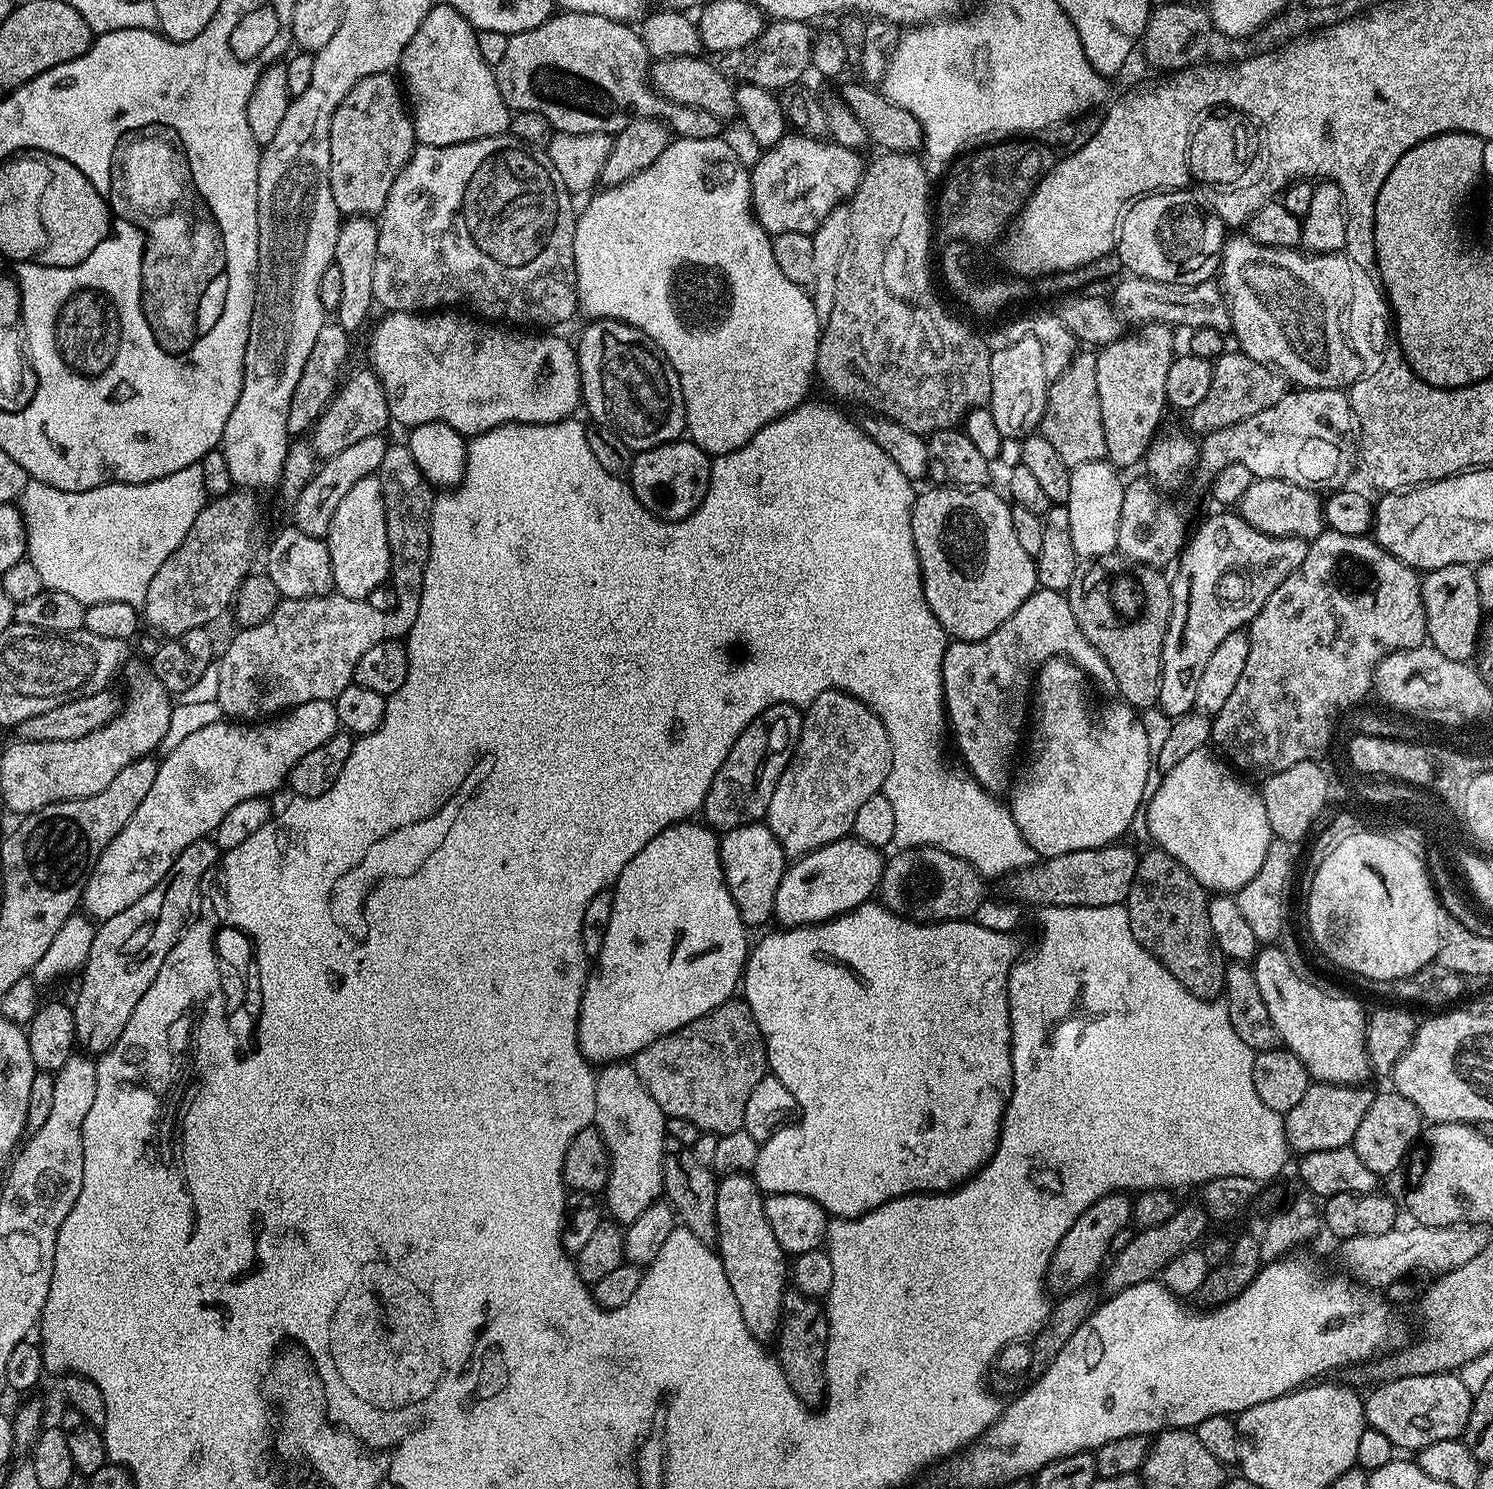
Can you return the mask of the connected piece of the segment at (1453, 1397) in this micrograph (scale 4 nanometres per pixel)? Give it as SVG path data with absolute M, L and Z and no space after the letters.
M1435 1372L1421 1376L1403 1376L1377 1385L1369 1396L1363 1397L1364 1419L1367 1427L1384 1434L1396 1450L1419 1450L1434 1446L1434 1442L1463 1437L1474 1394L1466 1390L1466 1386L1462 1386L1459 1375Z

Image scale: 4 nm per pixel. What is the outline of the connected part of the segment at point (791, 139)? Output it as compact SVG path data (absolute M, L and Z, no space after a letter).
M785 134L773 148L759 153L760 161L750 168L752 177L752 214L772 236L787 232L814 233L830 214L830 210L851 201L860 180L864 177L866 160L854 148L838 146L831 138L817 138L803 134Z

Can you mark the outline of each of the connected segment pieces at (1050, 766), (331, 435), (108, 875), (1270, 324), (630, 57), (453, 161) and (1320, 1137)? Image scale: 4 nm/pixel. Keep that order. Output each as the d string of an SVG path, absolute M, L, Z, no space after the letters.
M1063 658L1047 660L1034 681L1034 719L1030 724L1032 757L1028 760L1028 769L1020 777L1017 775L1011 785L1010 811L1020 836L1026 838L1029 849L1040 858L1117 843L1144 800L1150 753L1141 717L1137 709L1123 702L1096 704L1095 698L1084 692L1088 684L1089 677L1083 670Z
M364 366L361 372L350 376L339 387L333 400L328 404L328 408L314 425L310 443L312 451L316 453L317 457L333 456L342 450L347 450L350 446L354 446L354 442L362 442L362 438L379 436L385 431L383 428L390 424L386 390L371 367Z
M315 700L314 702L299 704L296 708L289 708L283 714L277 715L267 722L219 722L205 726L202 730L194 730L193 733L187 735L178 746L174 747L174 750L162 756L158 763L158 778L154 778L154 786L150 786L146 798L142 798L142 806L138 806L138 810L134 810L130 822L126 822L126 826L122 826L122 830L112 839L110 846L106 846L106 850L102 850L102 854L84 887L83 911L93 921L103 922L114 918L114 914L122 914L122 910L126 910L126 906L134 906L134 902L138 902L138 898L142 898L142 894L146 894L154 886L158 886L160 879L168 873L170 866L174 866L178 854L182 854L182 850L186 850L186 846L211 837L216 831L218 822L222 822L222 818L226 818L226 813L234 806L238 806L238 802L246 802L246 798L254 798L255 796L268 798L273 795L271 792L278 791L280 787L283 789L293 766L302 758L306 758L306 754L310 754L310 750L318 750L318 746L322 746L322 742L326 742L339 728L340 719L336 713L335 703L331 700Z
M1240 234L1233 238L1225 239L1224 255L1220 261L1218 273L1219 283L1224 289L1228 301L1228 313L1232 319L1231 335L1236 335L1239 351L1250 358L1267 364L1283 374L1293 385L1300 388L1339 388L1347 389L1363 376L1374 374L1378 366L1382 366L1385 348L1390 344L1390 309L1387 299L1373 273L1369 269L1358 266L1358 262L1351 260L1347 254L1305 254L1294 248L1271 248L1255 244L1248 235Z
M557 11L542 26L534 30L511 33L506 42L502 62L494 65L496 82L506 106L513 113L542 114L556 132L598 134L621 132L635 120L653 118L666 122L669 129L682 140L714 140L721 135L722 122L706 110L682 106L659 96L650 79L650 57L639 31L631 23L611 20L598 14Z
M505 134L505 135L502 135L502 136L491 136L491 137L490 137L490 138L478 138L478 139L477 139L477 140L471 140L471 141L470 141L470 142L462 142L462 143L461 143L461 144L451 144L451 145L450 145L450 146L426 146L426 145L425 145L425 144L423 144L423 143L421 143L421 144L420 144L420 145L419 145L419 146L418 146L418 147L417 147L417 148L416 148L416 149L414 149L414 151L413 151L413 152L412 152L412 157L410 157L410 159L409 159L409 160L408 160L408 161L407 161L407 162L406 162L406 166L405 166L405 167L404 167L404 168L403 168L403 169L402 169L402 170L401 170L401 172L400 172L400 173L399 173L399 174L398 174L398 178L397 178L397 179L396 179L396 181L395 181L395 182L394 182L394 186L392 186L392 187L391 187L391 188L390 188L390 198L386 198L386 206L385 206L385 207L384 207L384 209L383 209L383 210L382 210L382 211L380 211L380 214L379 214L379 217L378 217L378 227L379 227L379 229L380 229L380 233L379 233L379 234L378 234L378 258L377 258L377 259L376 259L376 265L375 265L375 266L374 266L374 301L375 301L375 303L376 303L376 304L377 304L377 305L379 305L379 307L380 307L380 304L381 304L381 306L382 306L382 307L384 307L384 310L387 310L387 311L388 311L388 312L415 312L415 313L417 313L417 314L424 314L424 313L427 313L427 312L428 312L428 311L429 311L429 310L444 310L444 309L447 309L447 308L448 308L448 307L449 307L449 306L456 306L456 305L452 305L452 304L461 304L461 306L462 306L462 307L464 307L464 308L461 308L461 309L464 309L464 310L467 310L467 311L468 311L468 312L469 312L469 313L472 313L472 314L479 314L479 315L480 315L480 316L481 316L481 317L484 317L484 318L487 318L487 319L488 319L488 320L489 320L489 321L492 321L492 322L507 322L507 323L508 323L508 324L509 324L509 325L512 325L512 326L524 326L524 325L520 325L520 324L537 324L537 326L538 326L538 327L540 327L540 328L537 328L537 329L540 329L540 330L548 330L548 329L551 329L551 328L548 328L548 327L550 327L550 326L551 326L551 324L564 324L564 323L566 323L566 322L567 322L567 320L568 320L568 319L570 319L570 318L571 318L571 316L572 316L572 315L574 315L574 314L575 314L575 315L577 315L577 312L578 312L578 301L577 301L577 299L576 299L576 263L575 263L575 262L574 262L574 234L575 234L575 233L576 233L576 217L577 217L577 213L576 213L576 212L575 212L575 211L573 211L573 212L572 212L572 200L574 200L574 196L573 196L573 193L571 193L571 192L568 192L568 191L567 191L567 190L566 190L566 182L562 182L562 177L560 177L560 176L559 176L559 175L558 175L558 170L554 170L554 162L550 162L550 158L549 158L549 157L548 157L548 153L547 153L547 151L545 151L545 149L542 149L542 148L531 148L531 147L530 147L530 146L526 146L526 145L525 145L525 144L524 144L524 143L523 143L523 142L522 142L522 141L520 141L520 140L517 140L517 139L516 139L516 137L515 137L515 136L513 136L513 135L511 135L511 134Z
M1309 1083L1306 1094L1294 1105L1294 1110L1283 1113L1284 1133L1289 1149L1293 1153L1303 1154L1314 1150L1338 1150L1349 1147L1358 1131L1358 1125L1370 1110L1376 1092L1368 1086L1358 1084L1322 1084Z

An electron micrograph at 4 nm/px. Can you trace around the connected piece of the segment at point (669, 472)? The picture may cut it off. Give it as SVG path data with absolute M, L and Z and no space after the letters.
M691 439L672 440L657 448L633 455L630 469L632 493L637 504L653 512L659 520L685 520L704 501L710 486L712 460Z

